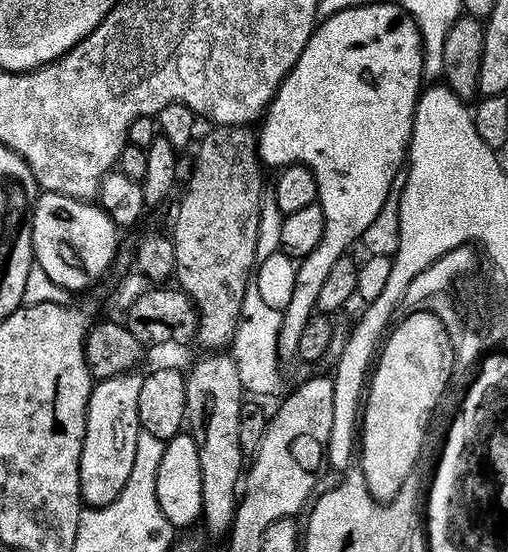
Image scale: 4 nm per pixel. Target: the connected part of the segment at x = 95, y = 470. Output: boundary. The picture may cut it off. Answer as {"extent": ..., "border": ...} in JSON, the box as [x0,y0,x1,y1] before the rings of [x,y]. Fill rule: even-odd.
{"extent":[80,374,142,508],"border":[[[127,374],[99,380],[91,387],[86,407],[86,429],[80,454],[80,494],[83,505],[91,508],[108,506],[124,490],[128,474],[136,462],[138,403],[142,376]]]}

